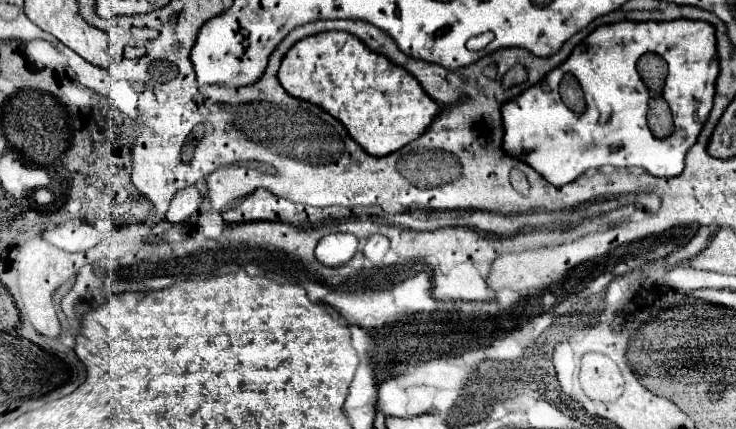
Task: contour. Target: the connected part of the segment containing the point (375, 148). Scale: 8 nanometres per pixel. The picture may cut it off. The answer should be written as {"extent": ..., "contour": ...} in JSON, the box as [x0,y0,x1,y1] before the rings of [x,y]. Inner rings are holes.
{"extent":[279,32,441,158],"contour":[[[323,32],[297,42],[281,62],[279,82],[293,98],[313,102],[341,120],[349,136],[375,158],[389,156],[417,140],[441,112],[441,104],[407,70],[371,52],[347,32]]]}

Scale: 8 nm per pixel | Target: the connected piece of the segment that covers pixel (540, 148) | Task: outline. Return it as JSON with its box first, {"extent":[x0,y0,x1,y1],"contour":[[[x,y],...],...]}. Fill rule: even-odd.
{"extent":[501,20,719,186],"contour":[[[625,20],[599,26],[539,86],[525,90],[521,98],[513,98],[501,108],[505,126],[503,148],[523,158],[555,186],[573,182],[585,170],[605,164],[637,166],[645,158],[645,146],[653,146],[653,138],[649,138],[651,130],[645,130],[653,94],[635,70],[637,58],[645,52],[657,52],[669,64],[661,98],[673,114],[675,132],[665,138],[665,154],[669,154],[669,162],[681,162],[689,146],[693,146],[693,134],[701,134],[703,130],[701,102],[709,102],[709,70],[719,70],[715,30],[709,22],[701,20]],[[565,74],[573,74],[583,88],[587,112],[581,116],[561,104],[559,82]]]}

